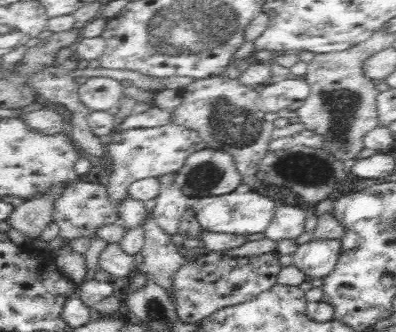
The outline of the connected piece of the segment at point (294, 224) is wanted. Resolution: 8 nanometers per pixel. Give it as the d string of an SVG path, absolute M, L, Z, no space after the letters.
M279 203L273 218L265 229L265 237L272 241L300 237L305 229L305 207Z

